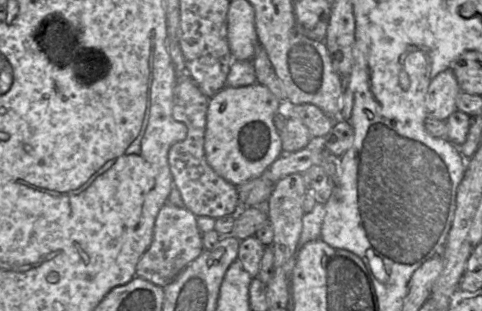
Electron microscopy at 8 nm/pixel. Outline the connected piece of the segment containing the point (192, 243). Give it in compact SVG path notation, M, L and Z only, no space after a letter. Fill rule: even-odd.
M166 202L156 217L152 243L137 263L136 276L165 288L198 258L202 251L204 247L197 216L185 207L176 207Z

